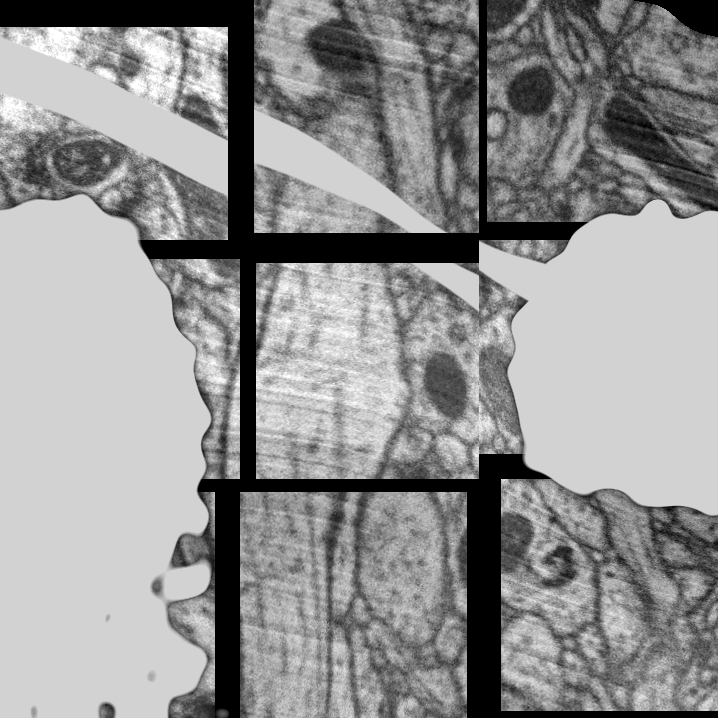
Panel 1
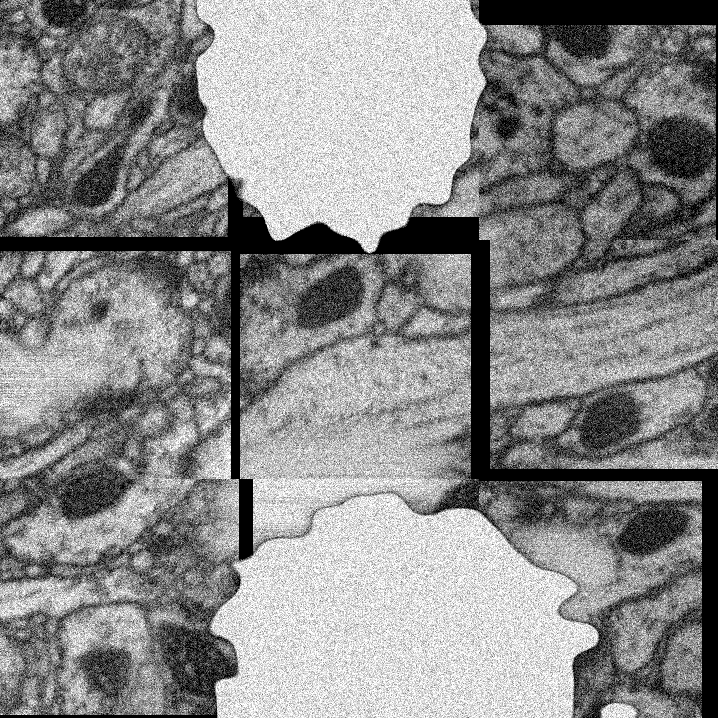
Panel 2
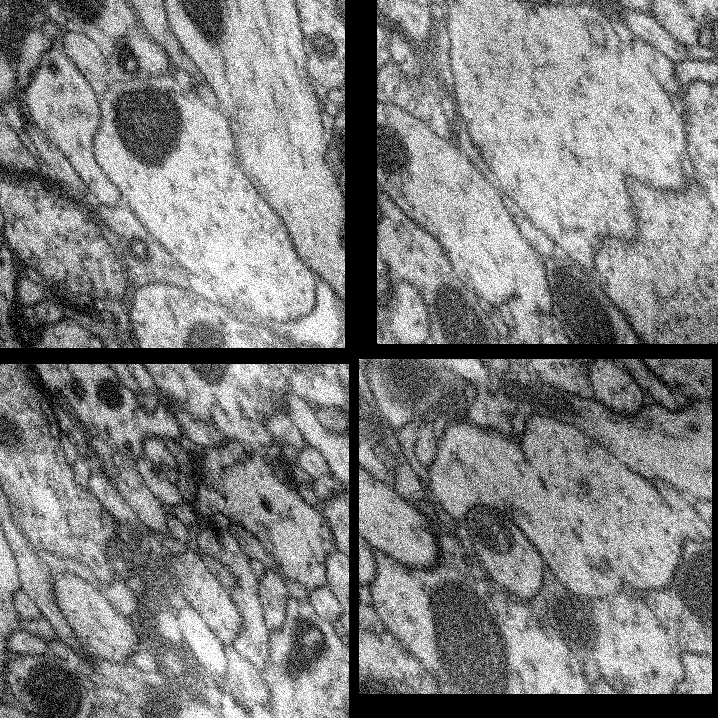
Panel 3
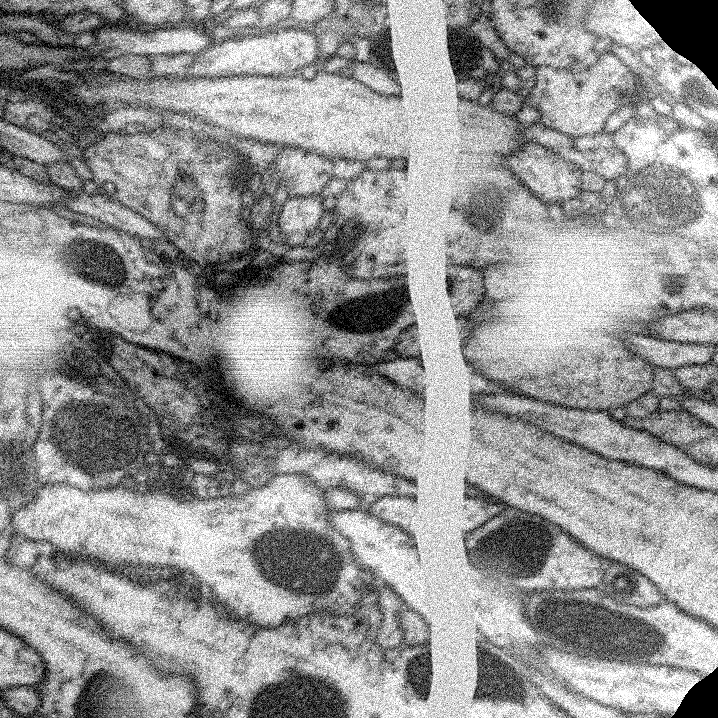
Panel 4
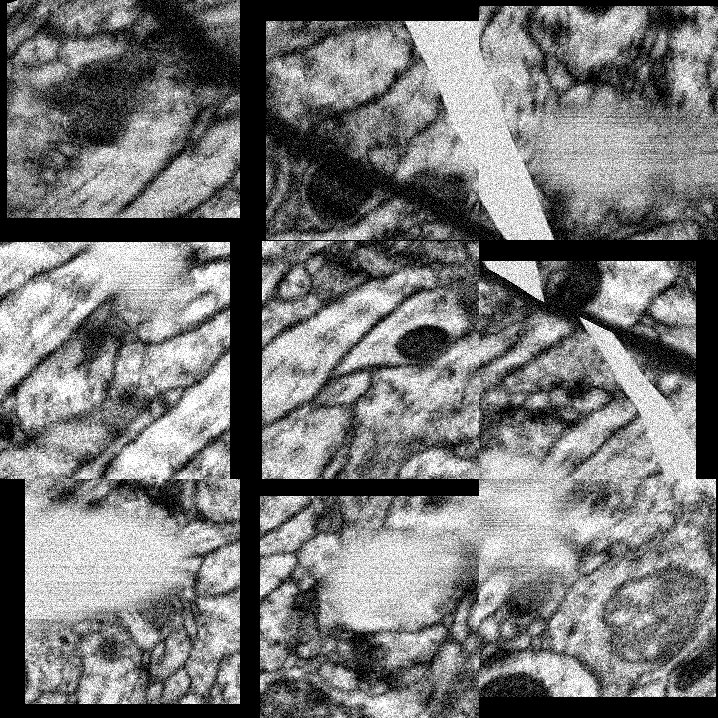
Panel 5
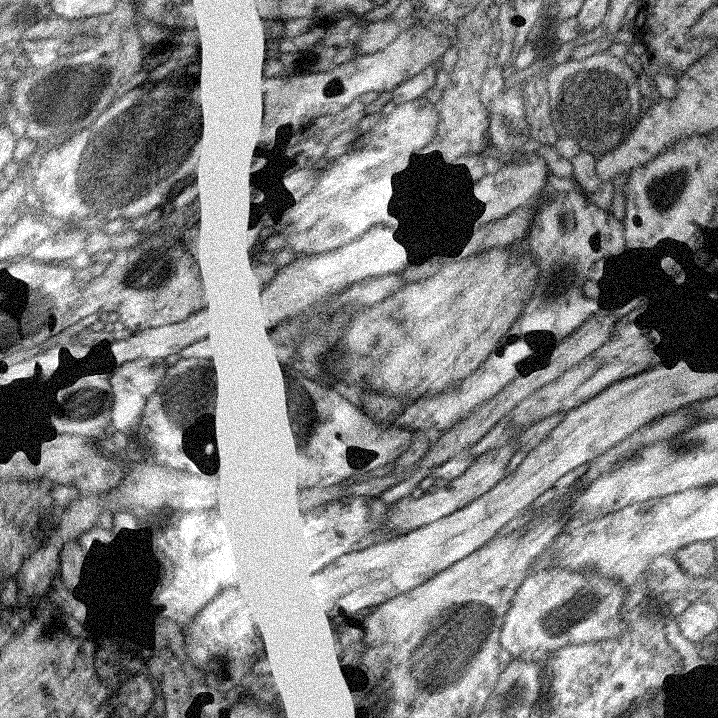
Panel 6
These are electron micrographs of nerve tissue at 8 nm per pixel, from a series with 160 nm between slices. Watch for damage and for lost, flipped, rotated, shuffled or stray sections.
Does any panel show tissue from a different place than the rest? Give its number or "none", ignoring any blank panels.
3

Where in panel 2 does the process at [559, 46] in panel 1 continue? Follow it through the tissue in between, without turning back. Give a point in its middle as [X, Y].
[62, 261]

